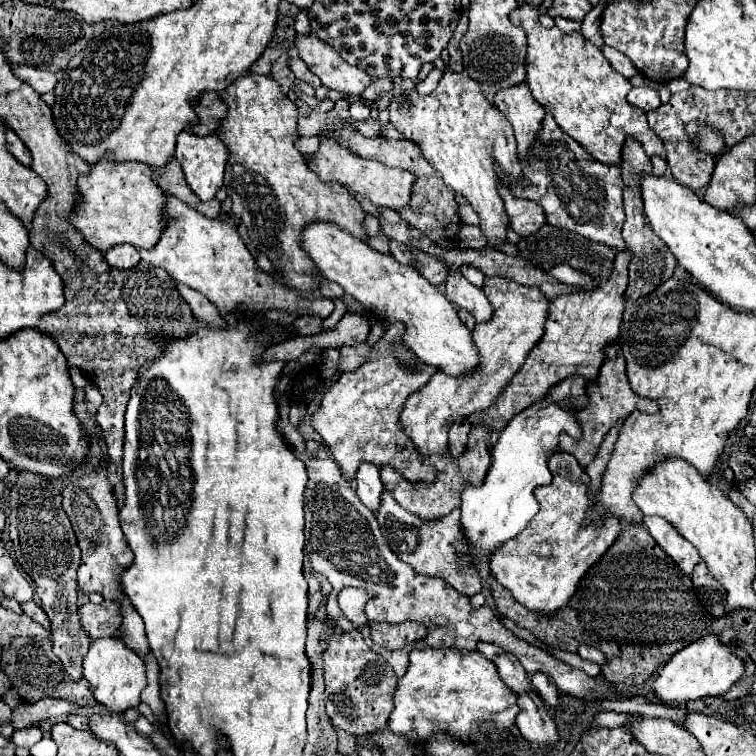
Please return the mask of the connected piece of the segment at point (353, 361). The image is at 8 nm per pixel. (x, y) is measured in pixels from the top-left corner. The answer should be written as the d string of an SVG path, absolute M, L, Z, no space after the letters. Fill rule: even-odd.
M361 344L361 346L355 346L355 348L341 348L341 358L339 358L339 372L349 372L349 370L355 370L359 364L367 362L369 354L371 354L371 346L367 344Z

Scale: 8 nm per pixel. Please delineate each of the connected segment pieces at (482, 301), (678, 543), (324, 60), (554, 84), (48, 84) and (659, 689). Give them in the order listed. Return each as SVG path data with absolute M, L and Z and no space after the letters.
M459 266L451 268L445 280L445 296L457 306L457 308L465 308L467 312L471 312L475 316L477 322L487 322L493 314L493 308L487 300L487 296L483 294L481 288L473 286L459 270Z
M645 516L643 524L649 530L649 534L655 538L655 542L679 564L679 568L685 574L691 574L695 564L701 560L695 546L687 542L679 532L675 532L675 528L665 518Z
M313 32L297 34L295 46L299 50L299 58L311 68L313 74L319 76L321 84L329 90L361 96L361 92L371 82L371 78L363 70L359 70L357 66L349 66L339 56L339 52L321 42Z
M529 2L515 8L509 18L527 34L525 82L531 88L533 98L555 118L565 134L577 140L595 160L603 164L621 162L625 136L635 136L649 156L665 154L659 136L647 126L645 112L627 102L627 94L633 88L631 82L617 74L601 50L587 42L579 30L565 34L557 26L543 28L539 22L539 10Z
M15 66L15 76L19 76L23 82L27 82L35 92L39 94L47 94L53 92L57 76L51 74L49 70L39 70L39 68L31 68L31 66Z
M715 636L699 638L691 642L691 646L679 650L679 654L671 656L671 660L661 668L661 672L653 680L651 688L661 698L663 704L701 700L703 696L725 694L745 672L745 664L741 658L737 658L735 650L737 644L723 644Z

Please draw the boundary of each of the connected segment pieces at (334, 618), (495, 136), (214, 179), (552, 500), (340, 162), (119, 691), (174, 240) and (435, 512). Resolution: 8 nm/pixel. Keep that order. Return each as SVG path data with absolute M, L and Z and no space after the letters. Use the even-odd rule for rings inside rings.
M297 454L299 460L305 462L307 474L309 474L309 484L305 488L305 554L309 554L309 562L313 570L321 570L321 574L327 576L331 582L333 590L327 598L327 618L339 626L343 632L351 632L353 624L345 620L343 612L337 606L337 594L339 590L347 586L355 588L365 588L371 590L371 598L365 604L365 614L367 614L367 624L361 626L361 634L371 650L381 654L395 670L395 676L401 678L409 666L409 652L413 648L427 648L427 646L455 646L455 648L465 648L465 650L477 650L479 642L491 642L505 652L511 652L519 658L523 668L527 670L529 676L535 672L547 674L559 690L563 690L569 696L577 698L605 698L605 700L623 700L625 696L611 690L609 686L603 686L599 680L587 676L583 670L577 670L545 650L527 644L525 640L517 638L511 634L495 616L495 612L483 604L479 610L473 610L469 604L469 598L459 594L455 588L451 588L445 580L439 578L425 578L421 574L415 574L415 570L401 562L391 548L387 546L387 540L383 538L379 530L379 522L363 502L359 502L357 490L353 484L343 476L335 460L321 460L321 458L307 458ZM415 620L423 626L427 626L427 636L419 642L413 642L401 650L389 652L383 650L379 644L373 642L371 638L371 622L389 622L389 624L403 624Z
M447 70L431 94L421 96L415 88L401 88L399 94L391 98L387 110L391 124L407 140L421 146L425 158L437 172L441 172L445 184L469 200L481 218L487 242L491 246L503 242L509 220L503 200L497 194L499 178L493 164L497 160L511 178L521 176L521 166L517 160L517 144L511 122L483 96L481 86L467 76Z
M181 132L177 138L175 158L183 168L189 188L207 202L215 198L217 190L223 186L223 168L227 162L227 148L215 136L197 136L191 132Z
M559 450L551 454L547 464L553 474L553 482L535 490L541 510L527 524L527 530L519 534L519 538L505 542L489 558L489 570L497 582L511 590L519 604L543 614L551 614L557 608L567 606L581 576L621 534L621 520L613 514L603 516L595 524L585 524L587 512L593 508L595 500L589 494L589 476L579 466L575 456Z
M319 136L319 150L315 154L305 156L309 168L325 182L339 182L347 188L351 188L353 192L369 198L373 204L379 206L387 206L393 210L401 210L403 206L407 206L409 196L411 196L411 188L415 182L415 176L403 168L391 168L385 166L381 162L375 160L365 160L361 156L357 156L355 152L347 150L347 146L341 146L339 140L329 138L329 136Z
M97 638L83 660L83 676L91 684L91 692L99 702L103 702L113 712L125 712L141 702L141 692L147 686L143 660L127 648L119 638Z
M165 194L167 202L163 208L165 228L161 232L159 242L151 250L141 250L141 258L169 272L169 276L181 284L187 284L193 290L203 292L223 314L223 318L233 316L235 310L247 310L247 314L263 314L271 308L283 308L299 314L315 314L319 318L327 318L333 312L333 300L313 298L305 300L295 294L295 290L285 288L267 272L257 268L255 258L245 248L243 240L237 234L235 224L223 222L219 218L207 218L175 198L173 194Z
M475 426L469 432L469 442L465 452L459 458L453 458L451 452L443 454L443 456L429 456L425 458L427 464L437 468L437 478L431 484L425 482L403 482L403 478L399 478L399 474L395 474L395 470L391 470L391 466L383 466L381 470L381 480L385 484L385 488L391 490L393 498L409 512L425 518L425 520L433 520L433 518L441 518L447 516L453 508L457 508L461 504L461 490L467 484L481 484L489 466L491 466L491 454L487 448L487 442L491 438L491 430L487 426Z

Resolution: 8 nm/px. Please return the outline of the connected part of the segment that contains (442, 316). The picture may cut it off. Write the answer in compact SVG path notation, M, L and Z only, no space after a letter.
M333 222L307 224L301 232L301 246L327 280L337 282L373 316L389 322L405 322L407 330L403 342L421 362L437 366L449 376L463 376L479 364L479 354L473 346L471 330L461 324L455 306L413 266L399 264L391 254L383 254L371 248Z

